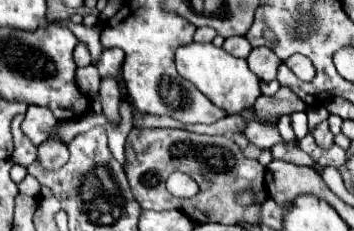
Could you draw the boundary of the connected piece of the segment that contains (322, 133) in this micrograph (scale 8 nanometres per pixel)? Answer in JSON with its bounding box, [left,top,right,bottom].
[312,121,334,147]

